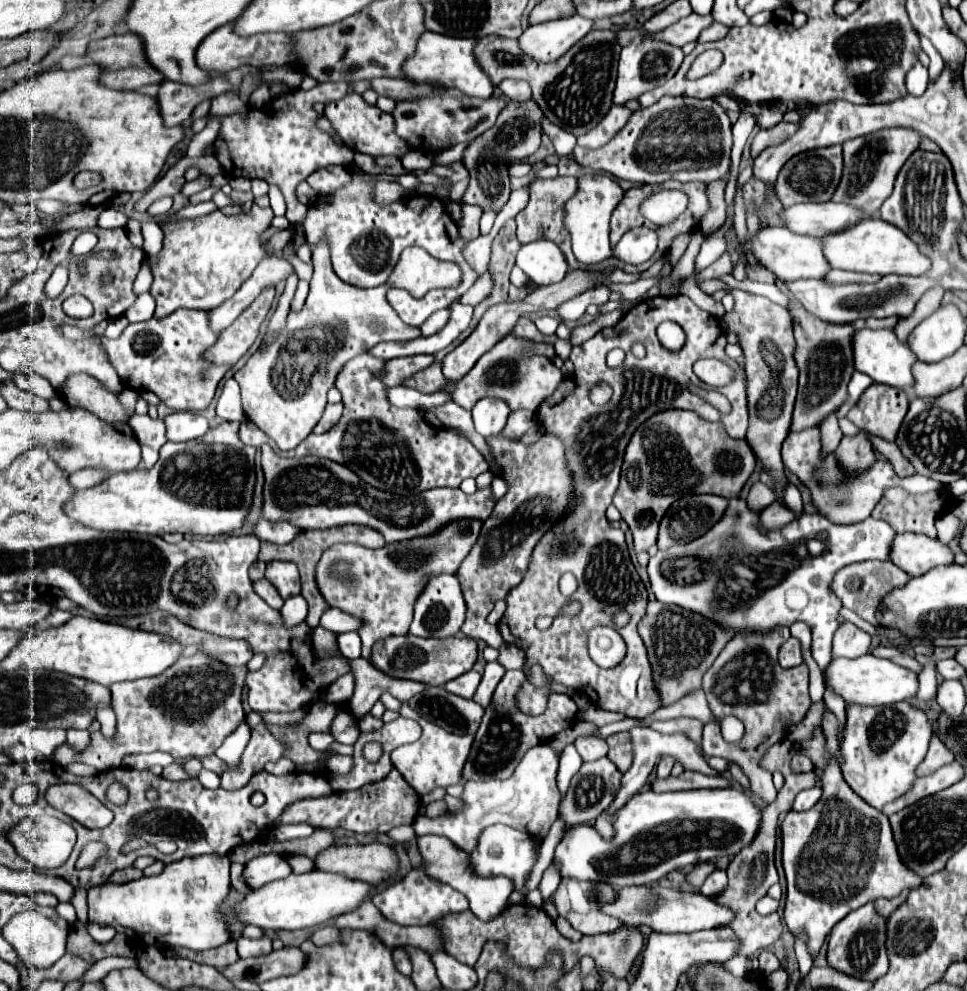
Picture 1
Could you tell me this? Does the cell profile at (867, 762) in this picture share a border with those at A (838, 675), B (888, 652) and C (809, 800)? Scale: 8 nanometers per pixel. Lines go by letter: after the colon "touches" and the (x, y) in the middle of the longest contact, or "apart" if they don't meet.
A: touches (877, 705)
B: apart
C: apart

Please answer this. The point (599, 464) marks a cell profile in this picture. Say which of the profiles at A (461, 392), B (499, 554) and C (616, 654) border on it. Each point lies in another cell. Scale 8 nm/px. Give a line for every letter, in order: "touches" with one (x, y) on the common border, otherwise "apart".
A: touches (550, 395)
B: touches (564, 517)
C: touches (589, 654)

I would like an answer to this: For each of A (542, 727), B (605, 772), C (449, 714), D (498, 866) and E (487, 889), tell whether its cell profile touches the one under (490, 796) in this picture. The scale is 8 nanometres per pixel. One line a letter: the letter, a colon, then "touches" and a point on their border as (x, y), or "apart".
A: touches (513, 770)
B: touches (558, 808)
C: apart
D: touches (504, 824)
E: touches (445, 837)

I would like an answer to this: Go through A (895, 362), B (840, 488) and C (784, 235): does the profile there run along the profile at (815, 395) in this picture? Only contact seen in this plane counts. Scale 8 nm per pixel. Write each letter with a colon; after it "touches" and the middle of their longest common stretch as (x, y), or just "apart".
A: touches (853, 351)
B: touches (805, 428)
C: touches (781, 279)

